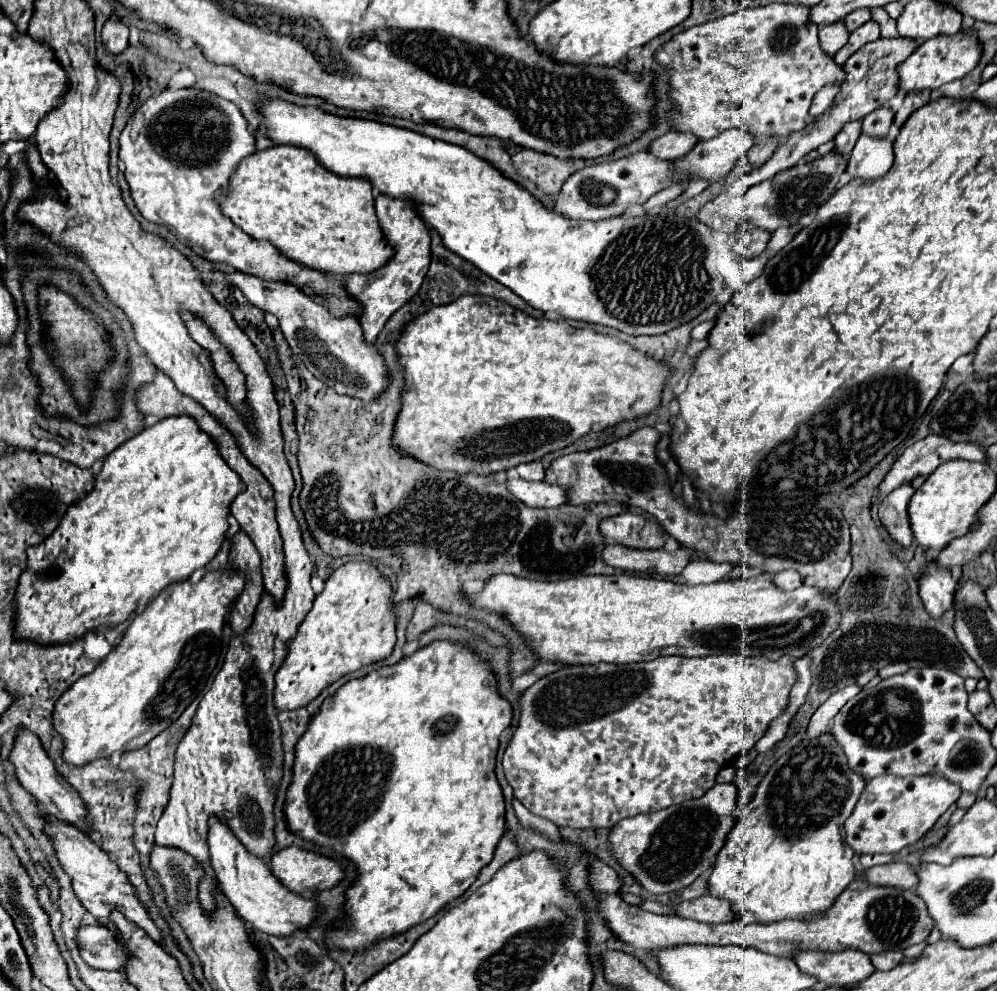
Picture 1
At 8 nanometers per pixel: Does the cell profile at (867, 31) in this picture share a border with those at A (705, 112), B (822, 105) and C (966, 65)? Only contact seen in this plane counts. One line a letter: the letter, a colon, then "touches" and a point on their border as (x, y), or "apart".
A: touches (836, 61)
B: apart
C: apart

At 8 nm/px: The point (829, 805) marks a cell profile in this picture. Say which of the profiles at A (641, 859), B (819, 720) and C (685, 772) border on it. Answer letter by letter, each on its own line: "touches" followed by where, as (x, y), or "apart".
A: touches (722, 846)
B: touches (816, 737)
C: apart

